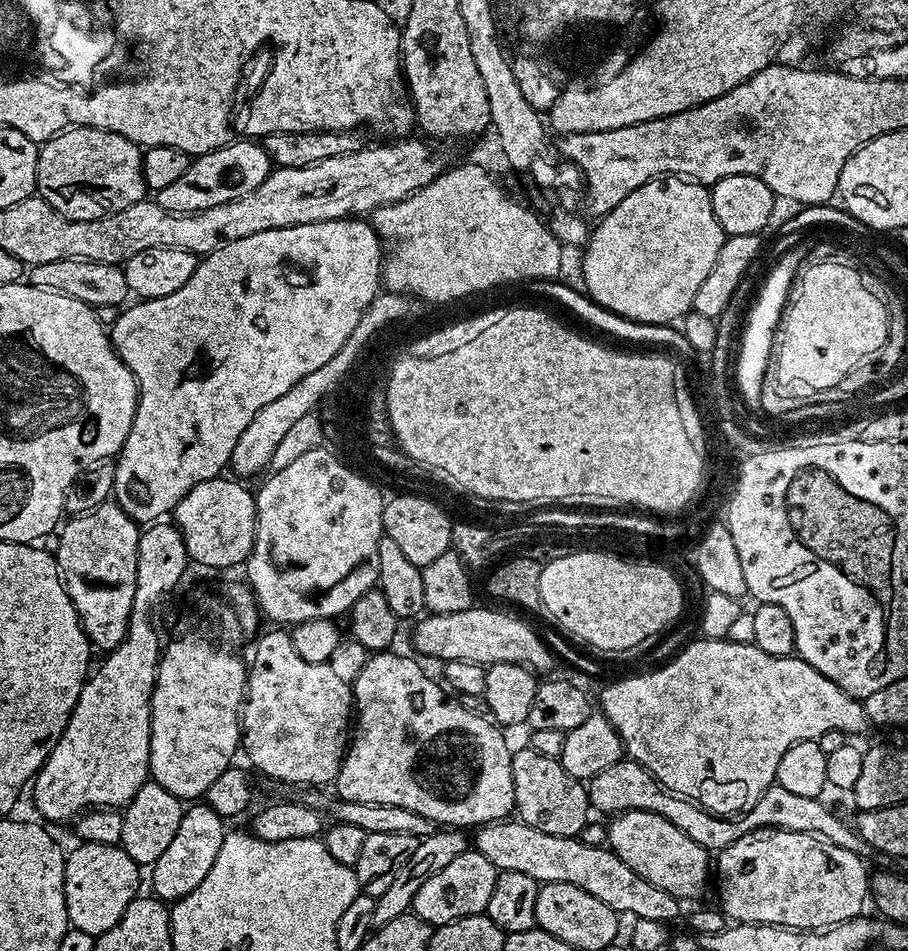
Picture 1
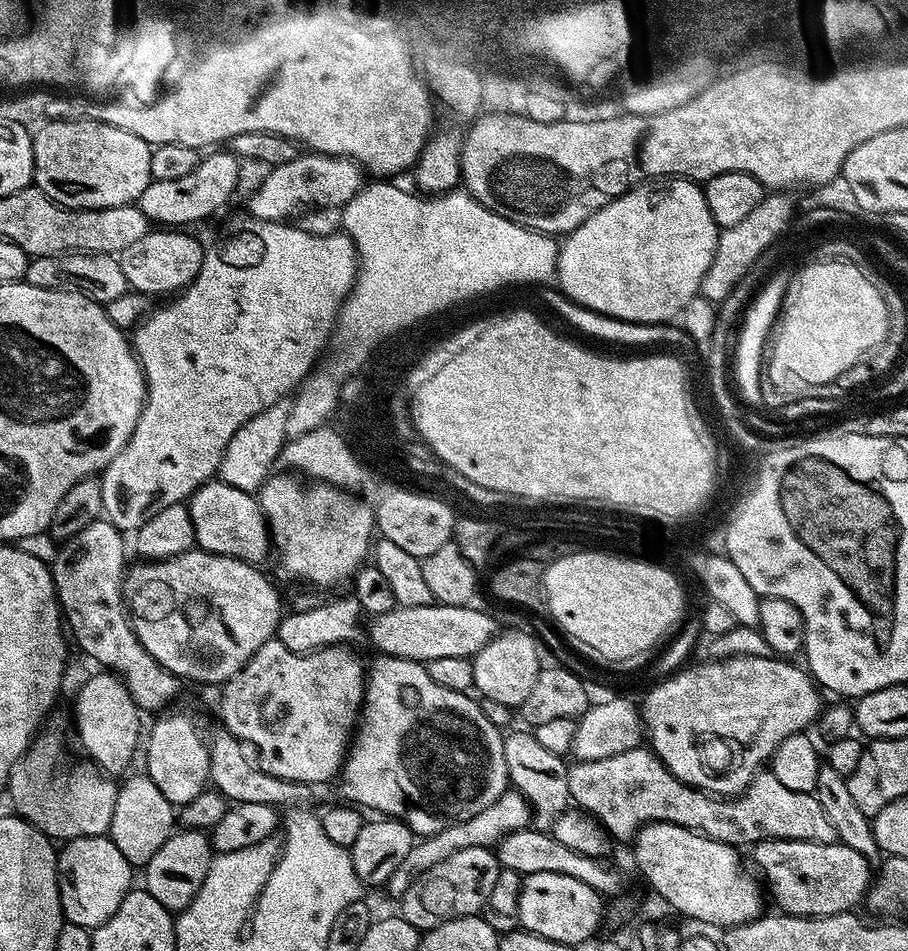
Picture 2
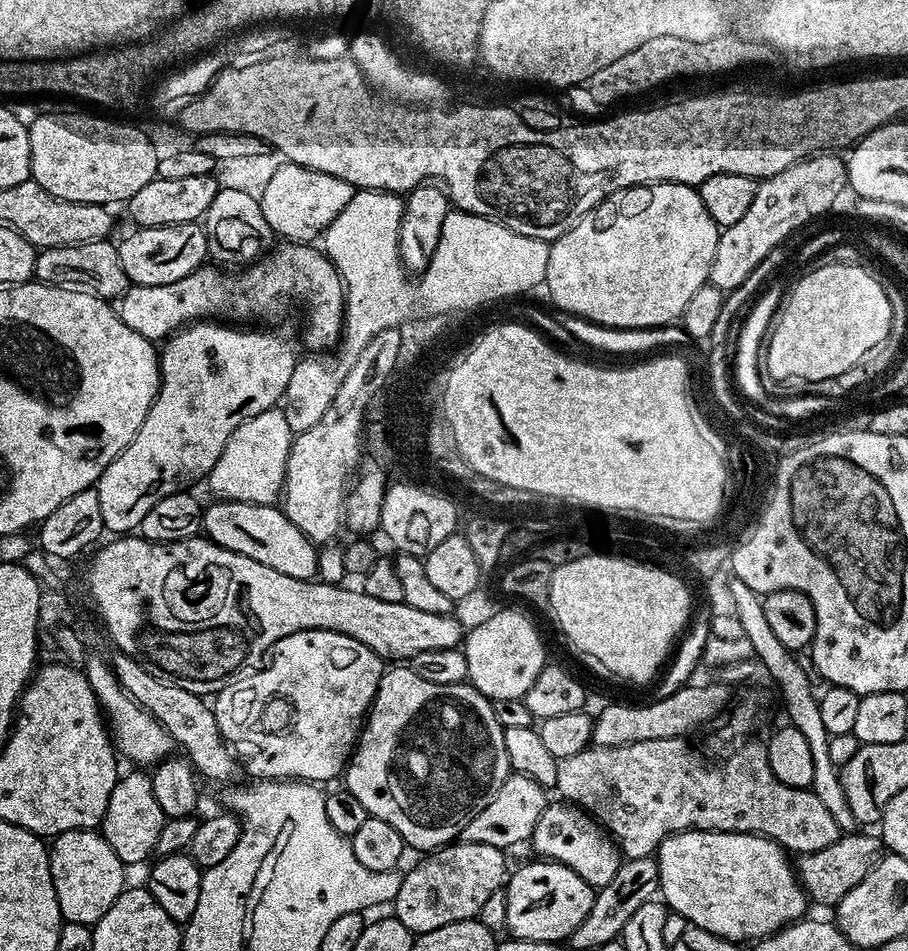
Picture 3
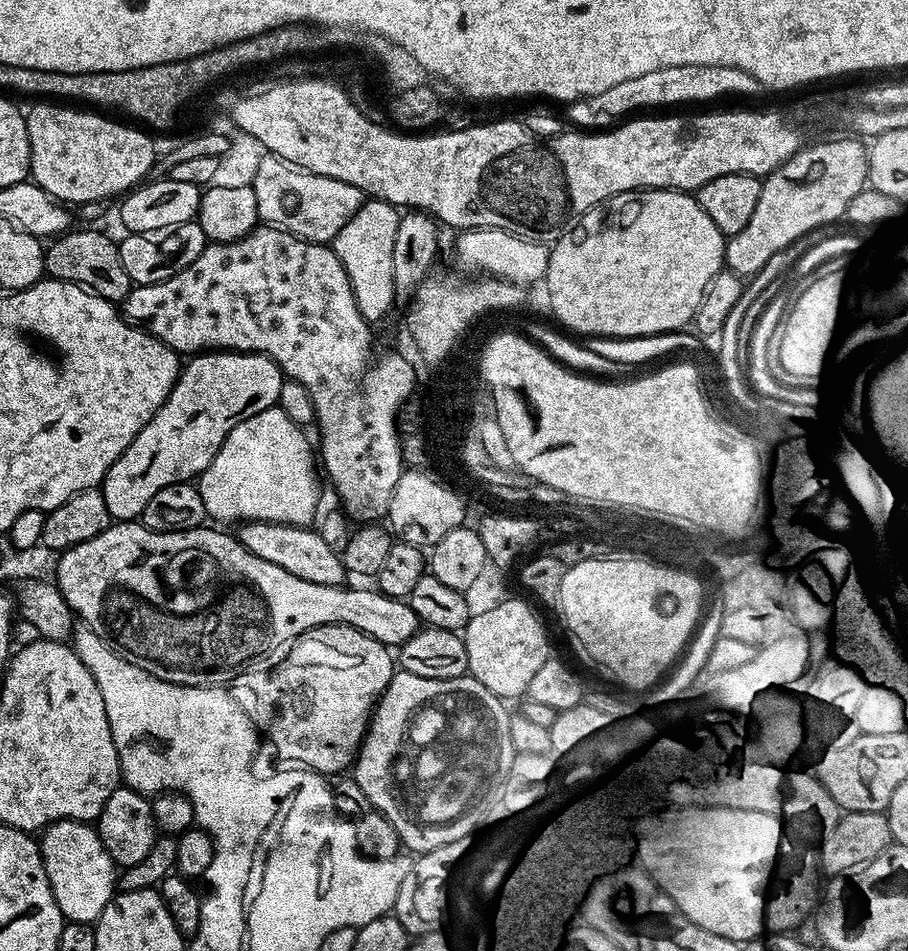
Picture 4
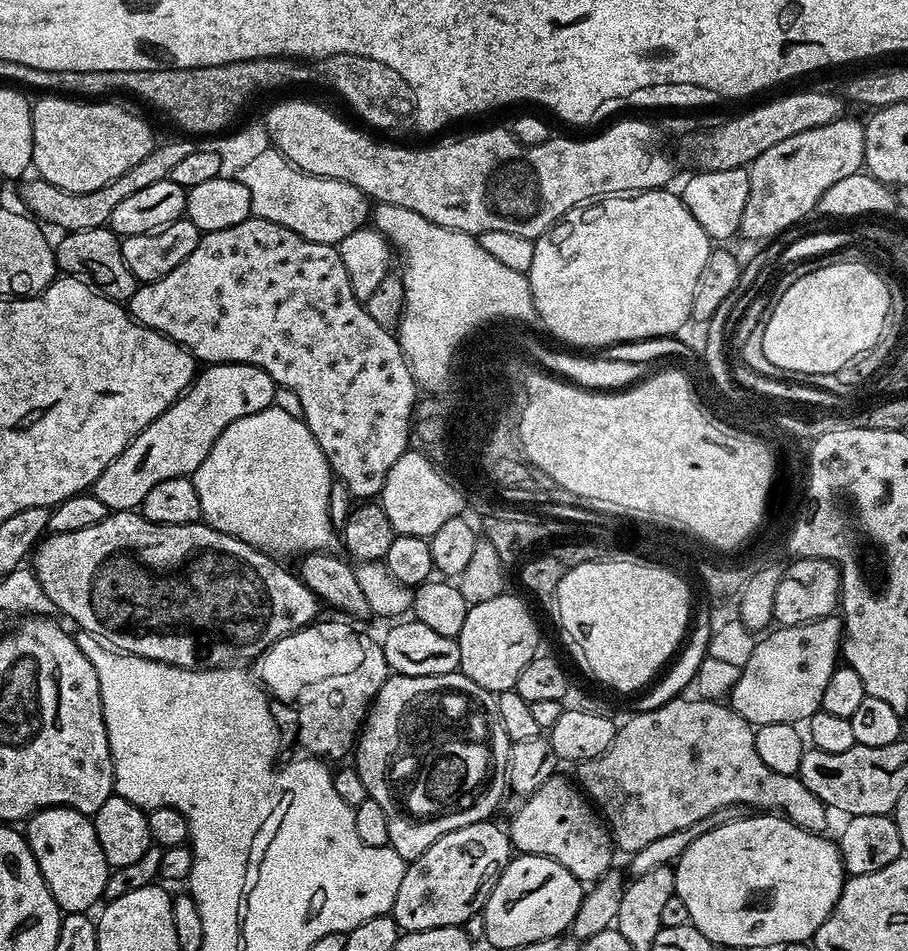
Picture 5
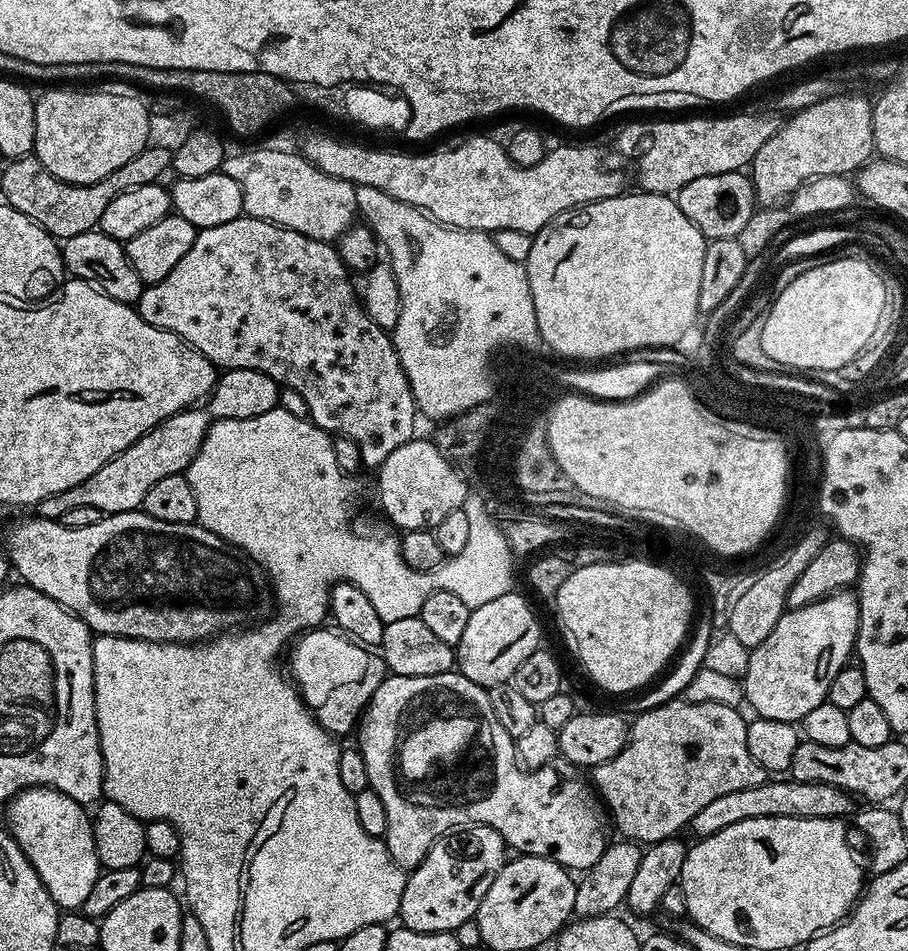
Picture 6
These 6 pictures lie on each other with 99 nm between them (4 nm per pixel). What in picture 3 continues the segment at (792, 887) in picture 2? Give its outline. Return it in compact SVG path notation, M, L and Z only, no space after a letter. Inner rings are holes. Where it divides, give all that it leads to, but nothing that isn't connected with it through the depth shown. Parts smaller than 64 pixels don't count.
M857 830L851 834L841 835L826 850L805 852L798 860L798 879L806 893L807 899L816 904L834 906L854 886L874 870L874 866L882 858L882 840L879 835L867 836L867 831Z

